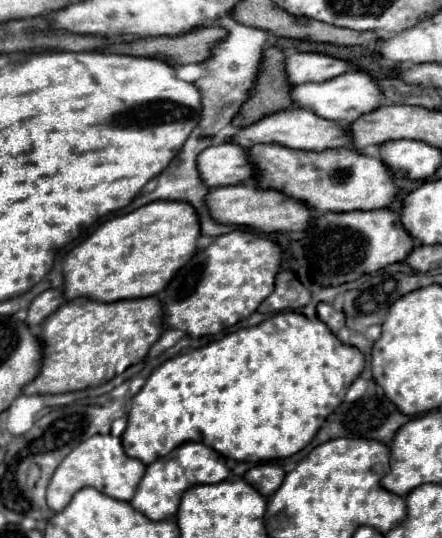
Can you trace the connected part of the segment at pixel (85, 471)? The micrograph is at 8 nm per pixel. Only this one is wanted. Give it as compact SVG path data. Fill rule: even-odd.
M101 434L91 436L91 438L83 440L55 470L55 474L47 486L47 506L53 512L61 512L69 504L73 494L85 486L97 488L99 492L103 492L115 500L131 500L139 480L143 478L143 472L145 472L145 466L139 460L129 458L123 452L119 438L115 438L111 434L109 436L101 436Z

